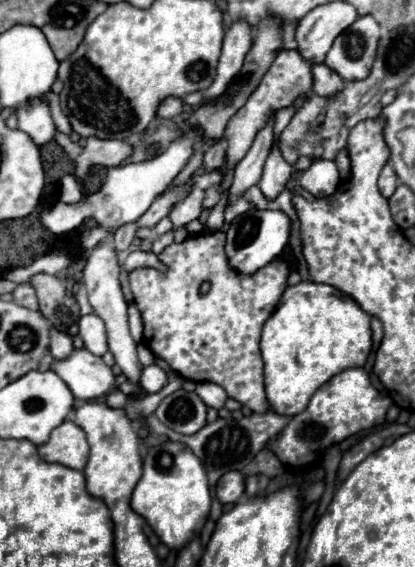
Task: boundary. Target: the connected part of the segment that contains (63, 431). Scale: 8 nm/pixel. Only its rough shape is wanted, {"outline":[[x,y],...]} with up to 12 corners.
{"outline":[[64,420],[48,444],[38,446],[46,462],[82,470],[88,442],[80,426]]}

